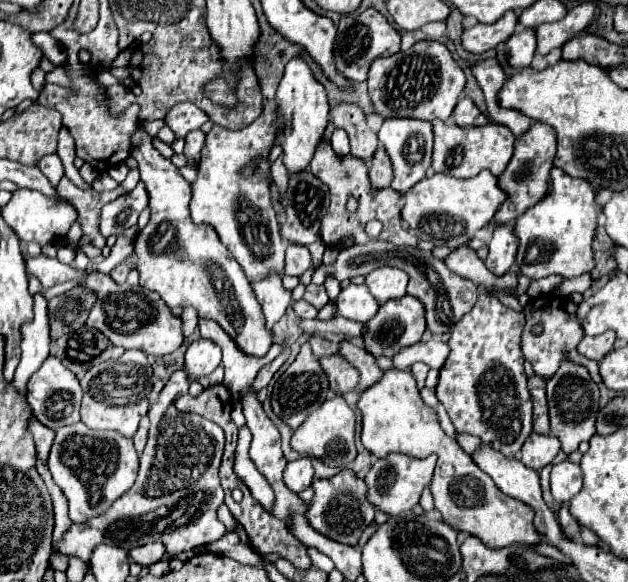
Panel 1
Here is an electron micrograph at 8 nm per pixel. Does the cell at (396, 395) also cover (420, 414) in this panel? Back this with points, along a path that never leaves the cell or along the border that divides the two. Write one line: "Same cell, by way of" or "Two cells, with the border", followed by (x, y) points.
Same cell, by way of (407, 404)

